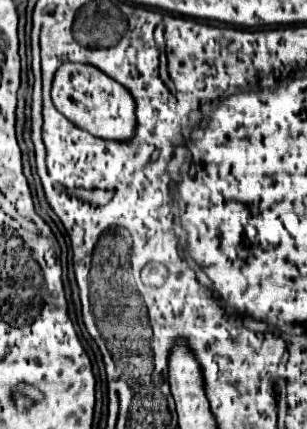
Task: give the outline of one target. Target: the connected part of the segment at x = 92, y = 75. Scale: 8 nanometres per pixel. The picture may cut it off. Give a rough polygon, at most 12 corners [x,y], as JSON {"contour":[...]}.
{"contour":[[64,63],[54,107],[110,141],[136,135],[132,93],[94,65]]}

